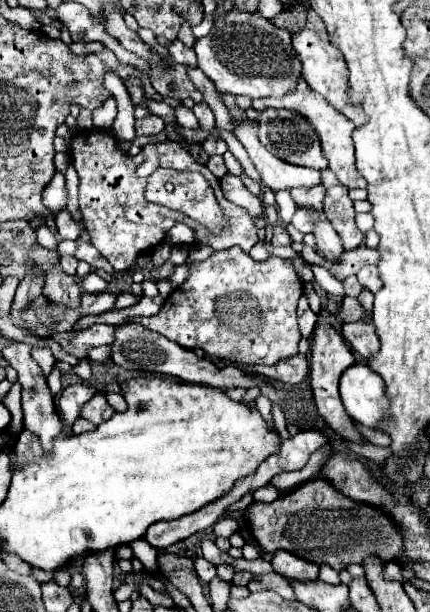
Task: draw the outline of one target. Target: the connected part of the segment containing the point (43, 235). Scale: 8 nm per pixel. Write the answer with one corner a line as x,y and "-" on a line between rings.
46,225
36,229
36,239
38,239
38,243
40,243
44,249
48,249
48,251
56,251
56,249
58,249
58,241
56,241
56,237
52,235
52,231
50,231

